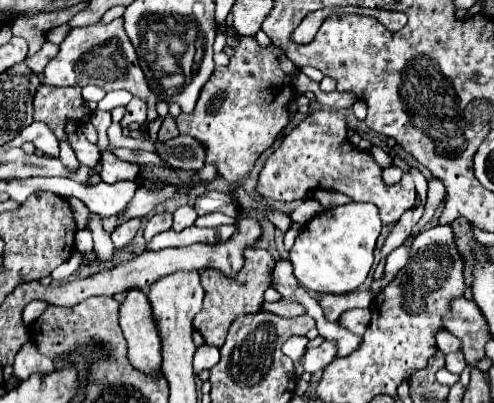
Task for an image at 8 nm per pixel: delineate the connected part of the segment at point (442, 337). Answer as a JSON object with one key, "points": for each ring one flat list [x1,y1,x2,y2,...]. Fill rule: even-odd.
{"points":[[440,330,438,332,438,348,444,352,444,354,450,354,450,352,462,352,462,340,458,340,456,336,452,336,448,330]]}

